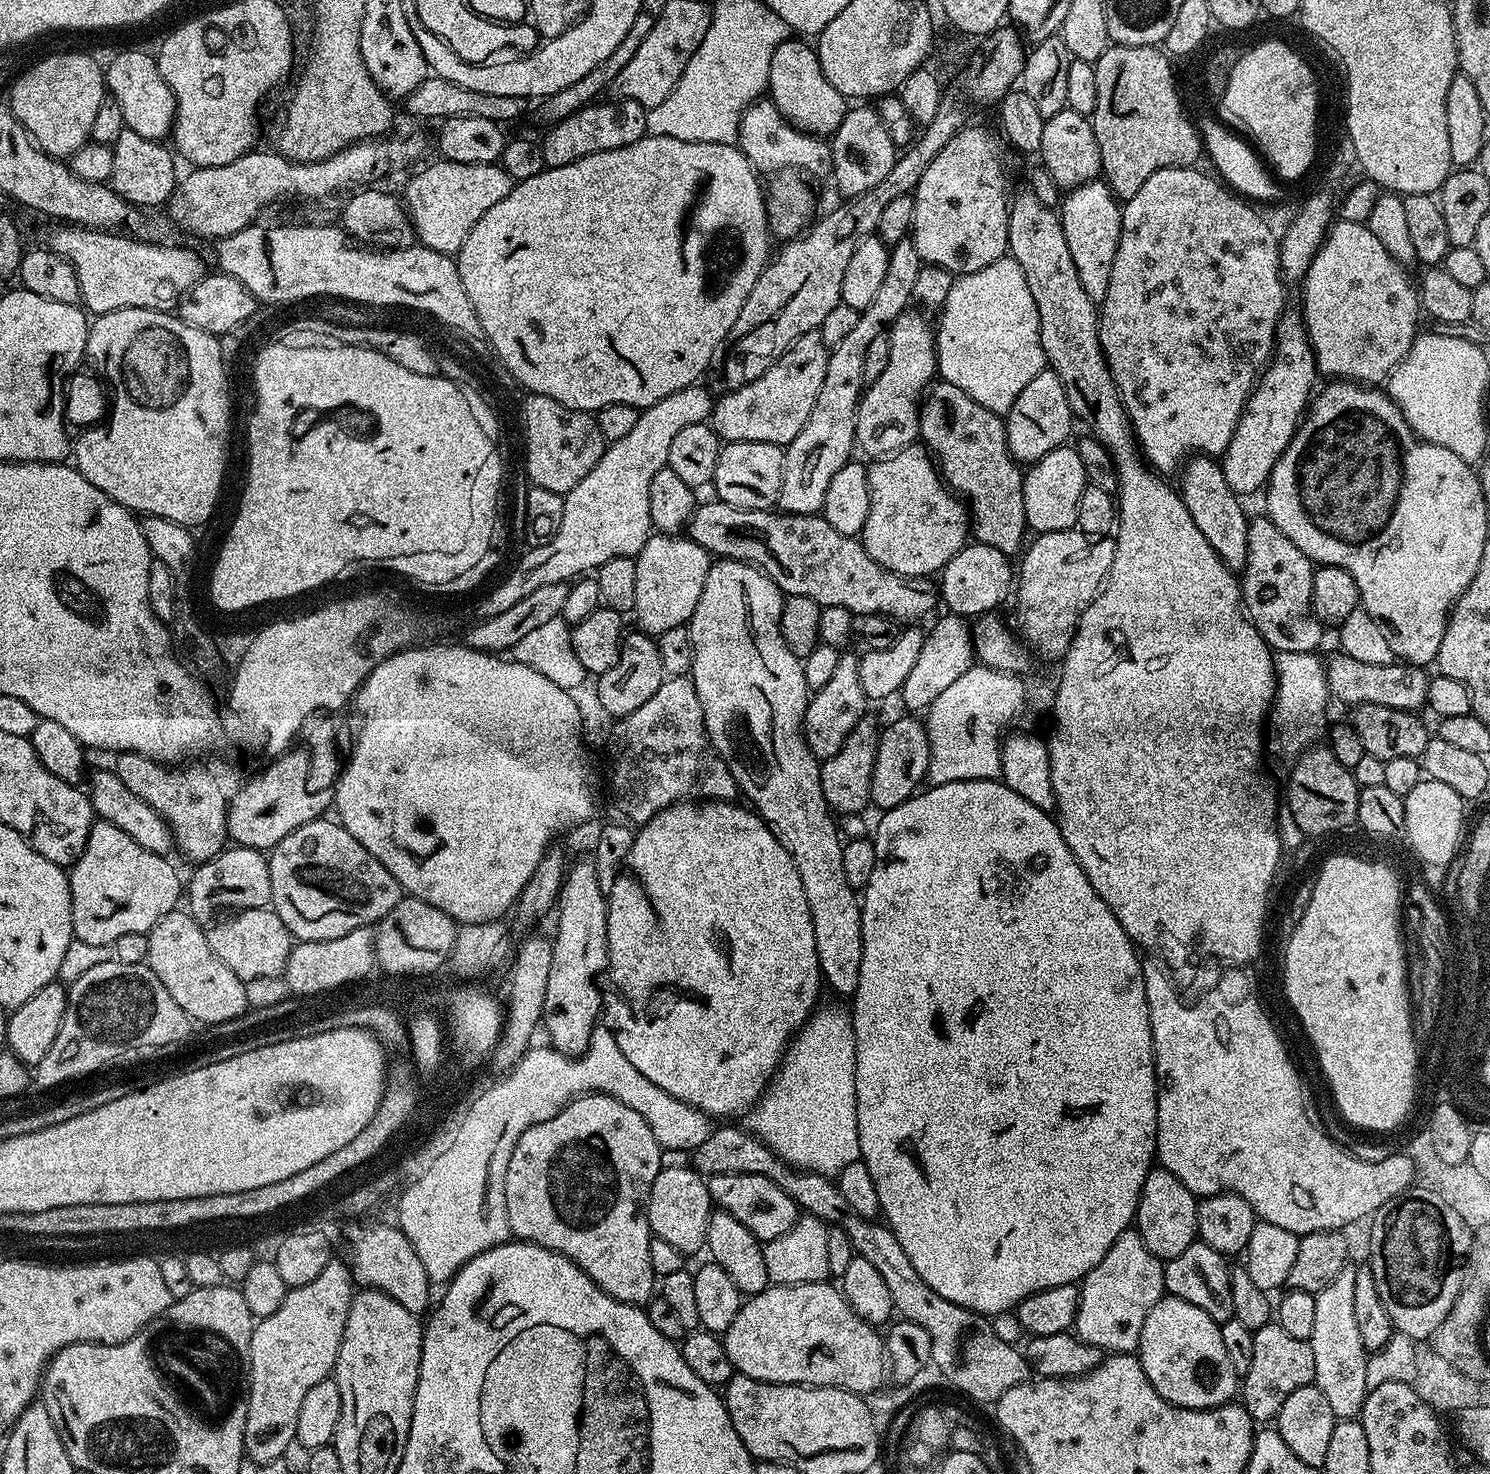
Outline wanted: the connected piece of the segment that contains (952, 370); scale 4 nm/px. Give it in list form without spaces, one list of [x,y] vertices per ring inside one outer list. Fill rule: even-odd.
[[[1005,258],[982,266],[982,270],[957,275],[938,316],[940,328],[938,324],[935,334],[939,379],[958,386],[986,410],[1008,413],[1030,378],[1046,366],[1038,306],[1034,306],[1022,266]]]

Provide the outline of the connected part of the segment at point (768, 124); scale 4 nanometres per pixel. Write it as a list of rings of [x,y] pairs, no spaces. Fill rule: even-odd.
[[[768,98],[757,100],[752,105],[750,114],[745,114],[740,120],[738,147],[760,174],[765,174],[764,172],[796,173],[812,177],[828,176],[833,171],[831,143],[827,139],[790,123]],[[804,172],[809,172],[809,174]]]

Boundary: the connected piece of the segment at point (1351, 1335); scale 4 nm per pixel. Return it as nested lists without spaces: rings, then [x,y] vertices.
[[[1345,1266],[1326,1290],[1315,1293],[1314,1334],[1310,1341],[1314,1350],[1314,1383],[1330,1401],[1330,1410],[1334,1410],[1337,1420],[1359,1417],[1369,1389],[1366,1386],[1366,1364],[1370,1354],[1362,1346],[1354,1319],[1355,1273],[1355,1267]]]

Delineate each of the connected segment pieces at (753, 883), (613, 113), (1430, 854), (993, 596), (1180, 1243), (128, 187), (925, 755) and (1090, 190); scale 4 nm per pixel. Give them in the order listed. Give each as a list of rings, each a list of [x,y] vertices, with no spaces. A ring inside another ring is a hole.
[[[705,800],[703,802],[681,802],[671,804],[668,808],[650,818],[647,824],[639,825],[634,846],[630,846],[632,866],[644,880],[646,888],[652,894],[655,908],[660,916],[660,940],[666,944],[650,944],[650,938],[642,942],[634,936],[634,906],[628,904],[632,896],[638,894],[634,884],[614,884],[608,896],[608,967],[606,976],[612,979],[616,987],[616,996],[605,1003],[602,1008],[602,1020],[638,1074],[650,1078],[654,1086],[666,1090],[674,1098],[694,1106],[710,1118],[716,1116],[736,1116],[747,1113],[750,1105],[768,1087],[775,1071],[780,1066],[780,1057],[784,1049],[792,1043],[792,1037],[799,1028],[808,1021],[817,1007],[816,999],[822,989],[818,950],[814,946],[814,922],[810,918],[810,906],[806,902],[806,890],[802,890],[802,878],[798,878],[798,870],[790,858],[790,854],[778,842],[778,838],[767,824],[747,807],[739,808],[739,803],[727,800]]]
[[[608,98],[605,104],[602,103],[587,104],[582,110],[570,114],[570,118],[551,125],[545,131],[548,133],[542,139],[540,149],[547,167],[566,166],[578,162],[578,158],[586,158],[586,154],[598,154],[602,150],[618,150],[618,146],[630,146],[630,142],[638,142],[648,135],[648,109],[641,104],[619,98]]]
[[[1427,778],[1420,780],[1418,786],[1414,786],[1414,790],[1404,797],[1403,835],[1406,842],[1416,848],[1426,866],[1448,864],[1452,859],[1457,859],[1462,848],[1460,835],[1464,832],[1464,808],[1466,801],[1454,794],[1450,786]]]
[[[979,542],[964,545],[950,562],[939,573],[938,596],[945,604],[947,611],[953,616],[975,618],[995,613],[1004,599],[1009,599],[1014,588],[1014,564],[1009,553],[998,550],[994,546],[986,546]]]
[[[1154,1166],[1146,1174],[1146,1182],[1142,1186],[1142,1194],[1138,1202],[1138,1210],[1134,1221],[1135,1231],[1140,1233],[1140,1237],[1146,1242],[1146,1246],[1157,1258],[1165,1262],[1178,1258],[1186,1246],[1190,1246],[1198,1239],[1196,1230],[1196,1206],[1197,1197],[1191,1195],[1170,1174],[1170,1170]]]
[[[124,127],[122,134],[118,134],[116,143],[111,145],[114,154],[114,174],[110,186],[122,199],[130,205],[141,210],[156,210],[156,207],[167,205],[172,199],[172,193],[176,191],[178,175],[176,176],[177,157],[171,147],[163,148],[165,145],[158,140],[142,138],[142,134],[134,134],[134,130]]]
[[[904,714],[901,720],[879,729],[870,794],[871,803],[877,804],[880,810],[899,810],[910,797],[917,795],[918,789],[925,783],[930,762],[930,742],[925,721],[916,719],[920,718]]]
[[[1100,178],[1071,189],[1058,208],[1066,242],[1070,245],[1078,278],[1082,281],[1082,290],[1086,290],[1094,302],[1102,302],[1106,298],[1106,290],[1110,290],[1110,270],[1114,270],[1114,254],[1120,241],[1121,211],[1111,188]]]

